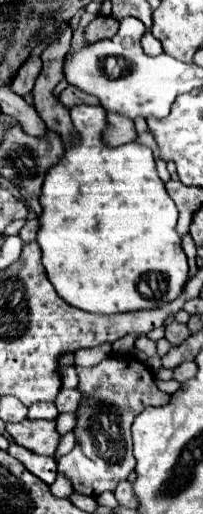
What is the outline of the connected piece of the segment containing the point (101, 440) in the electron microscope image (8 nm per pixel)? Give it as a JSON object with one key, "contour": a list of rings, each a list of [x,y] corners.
{"contour":[[[110,355],[96,367],[76,367],[76,371],[80,377],[78,389],[84,393],[84,401],[76,411],[76,447],[58,459],[58,473],[72,483],[74,493],[98,497],[104,491],[114,491],[116,485],[126,481],[134,471],[136,459],[130,443],[130,427],[134,417],[146,407],[166,405],[170,395],[156,387],[154,375],[132,355]]]}

